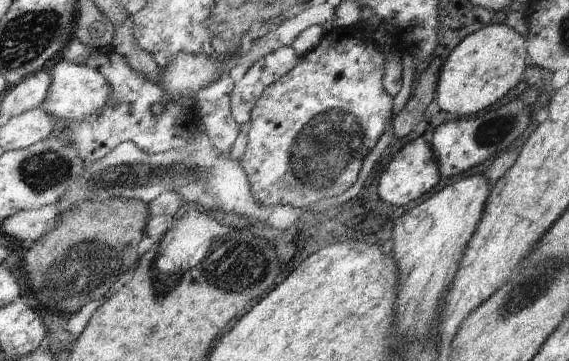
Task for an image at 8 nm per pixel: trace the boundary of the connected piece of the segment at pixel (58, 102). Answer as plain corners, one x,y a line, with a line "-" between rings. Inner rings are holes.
60,59
48,71
50,71
51,82
38,108
43,109
55,119
60,117
60,119
70,121
74,118
90,115
101,108
110,95
109,83
94,68

